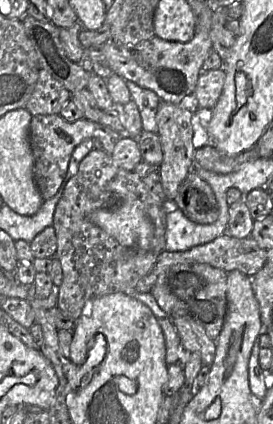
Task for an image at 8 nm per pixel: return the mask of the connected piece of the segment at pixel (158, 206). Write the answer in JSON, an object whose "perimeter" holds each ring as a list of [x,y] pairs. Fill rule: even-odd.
{"perimeter":[[[102,148],[90,151],[80,162],[77,173],[66,183],[53,215],[52,227],[57,238],[54,258],[60,261],[63,272],[56,307],[78,319],[84,307],[96,298],[118,292],[137,294],[137,283],[152,270],[158,254],[165,250],[165,210],[172,204],[173,201],[166,202],[151,192],[138,174],[117,165],[110,153]],[[102,208],[141,210],[153,225],[151,248],[125,247],[93,224],[90,214]]]}

